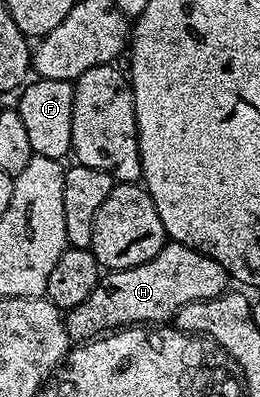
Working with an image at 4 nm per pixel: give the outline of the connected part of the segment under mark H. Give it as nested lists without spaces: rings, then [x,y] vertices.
[[[168,240],[163,250],[149,263],[141,263],[128,269],[112,269],[99,278],[93,295],[77,307],[66,310],[67,336],[72,342],[82,343],[128,325],[167,323],[178,318],[187,304],[211,300],[228,292],[229,278],[225,267],[193,247]]]

